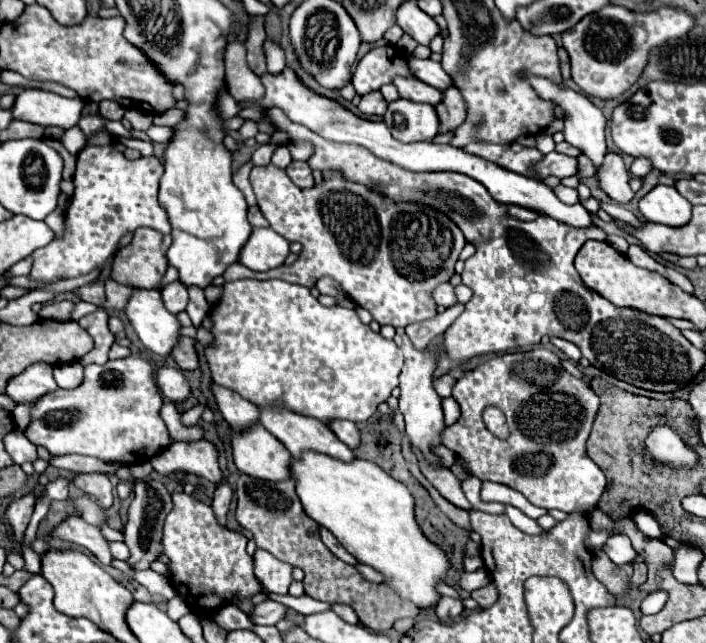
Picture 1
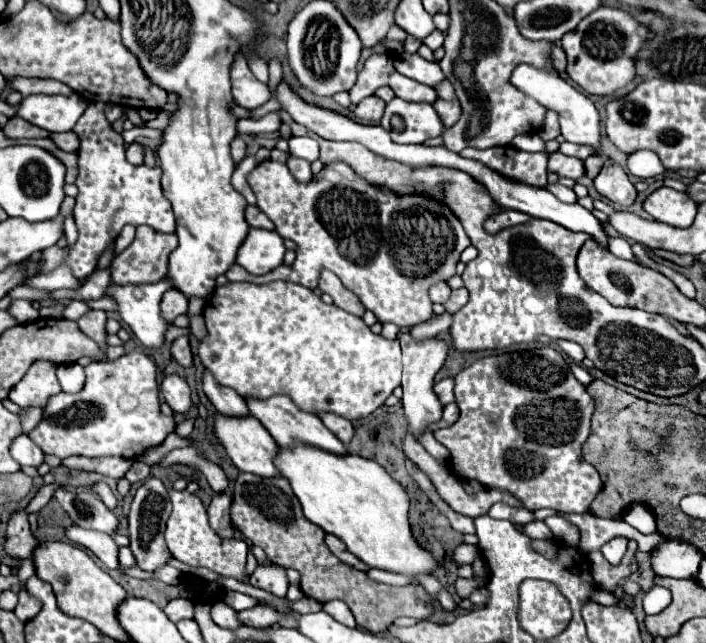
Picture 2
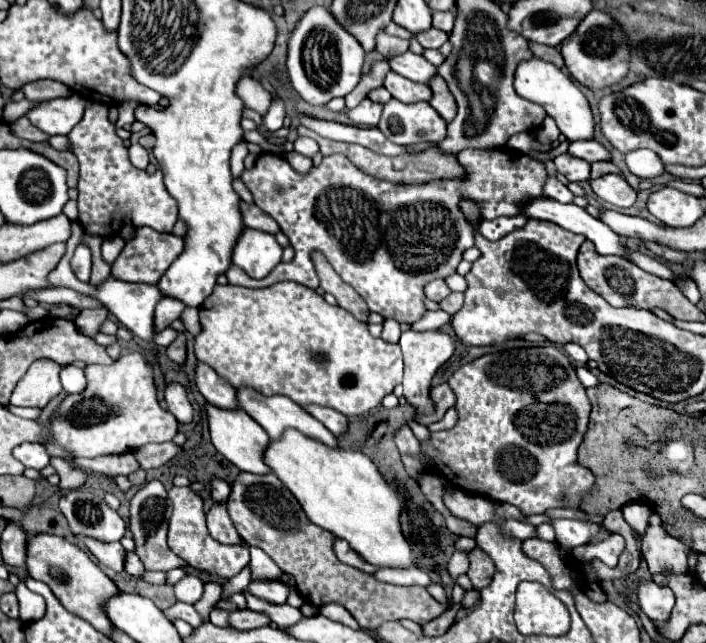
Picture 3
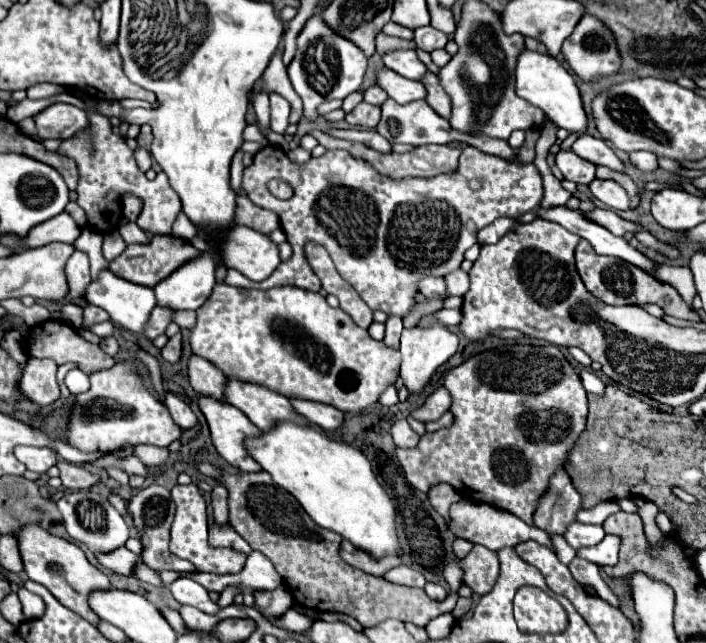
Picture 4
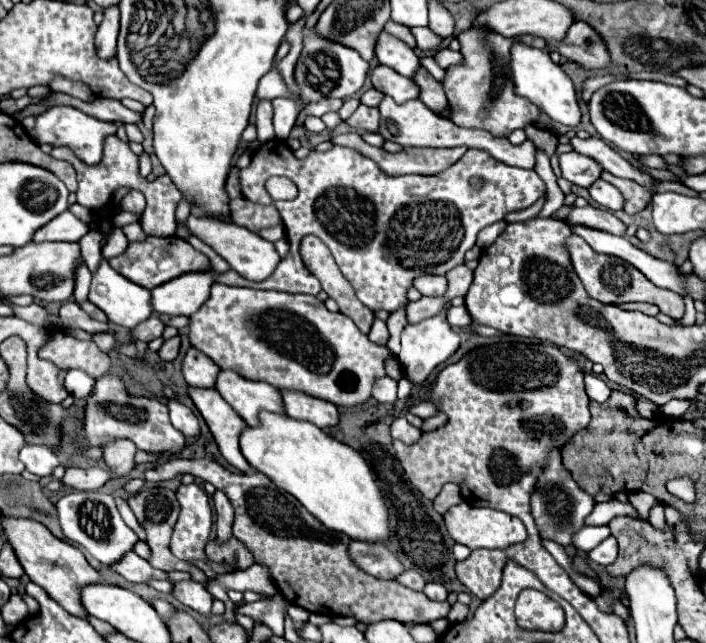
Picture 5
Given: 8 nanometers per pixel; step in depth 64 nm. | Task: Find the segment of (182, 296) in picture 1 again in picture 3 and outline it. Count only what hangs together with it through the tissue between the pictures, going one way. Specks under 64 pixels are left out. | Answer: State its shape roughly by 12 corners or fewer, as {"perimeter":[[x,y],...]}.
{"perimeter":[[162,298],[154,312],[156,332],[162,332],[186,306]]}

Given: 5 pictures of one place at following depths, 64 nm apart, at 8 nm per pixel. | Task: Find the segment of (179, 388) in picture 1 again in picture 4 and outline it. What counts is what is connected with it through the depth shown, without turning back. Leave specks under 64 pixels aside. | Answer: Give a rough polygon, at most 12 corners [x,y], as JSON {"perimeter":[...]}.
{"perimeter":[[166,394],[164,404],[182,430],[196,426],[196,416],[178,396]]}

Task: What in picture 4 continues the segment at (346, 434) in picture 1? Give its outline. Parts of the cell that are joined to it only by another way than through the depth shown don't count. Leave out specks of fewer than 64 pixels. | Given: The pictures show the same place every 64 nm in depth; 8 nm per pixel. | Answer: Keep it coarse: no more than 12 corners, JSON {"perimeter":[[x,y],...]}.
{"perimeter":[[290,398],[312,424],[334,432],[344,414],[320,402]]}

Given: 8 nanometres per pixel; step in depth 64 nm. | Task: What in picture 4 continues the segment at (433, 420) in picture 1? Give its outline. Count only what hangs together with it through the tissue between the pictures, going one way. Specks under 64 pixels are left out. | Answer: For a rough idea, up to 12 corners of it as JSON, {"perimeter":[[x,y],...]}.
{"perimeter":[[440,322],[404,328],[400,376],[420,394],[458,350]]}

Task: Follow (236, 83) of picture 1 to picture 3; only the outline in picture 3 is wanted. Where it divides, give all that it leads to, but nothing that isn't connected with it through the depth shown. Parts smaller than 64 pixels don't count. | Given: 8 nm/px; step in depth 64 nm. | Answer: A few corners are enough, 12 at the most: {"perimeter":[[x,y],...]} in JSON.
{"perimeter":[[254,78],[238,82],[238,96],[246,108],[260,116],[272,98]]}

